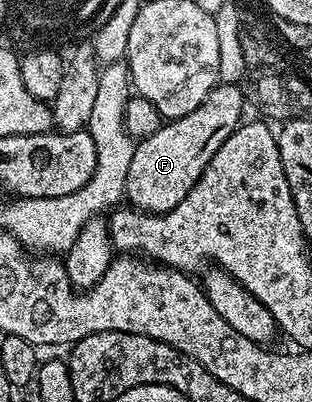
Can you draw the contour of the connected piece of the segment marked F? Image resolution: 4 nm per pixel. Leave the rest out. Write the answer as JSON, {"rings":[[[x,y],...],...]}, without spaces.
{"rings":[[[216,84],[211,94],[201,103],[201,107],[197,107],[189,115],[160,124],[153,135],[142,138],[133,151],[133,163],[129,163],[126,200],[144,213],[168,213],[173,207],[177,207],[177,203],[181,203],[181,199],[185,199],[185,195],[193,191],[197,179],[201,177],[209,159],[213,159],[221,143],[225,143],[225,139],[229,139],[229,135],[233,135],[233,131],[244,120],[243,101],[245,105],[245,93],[238,84]]]}

